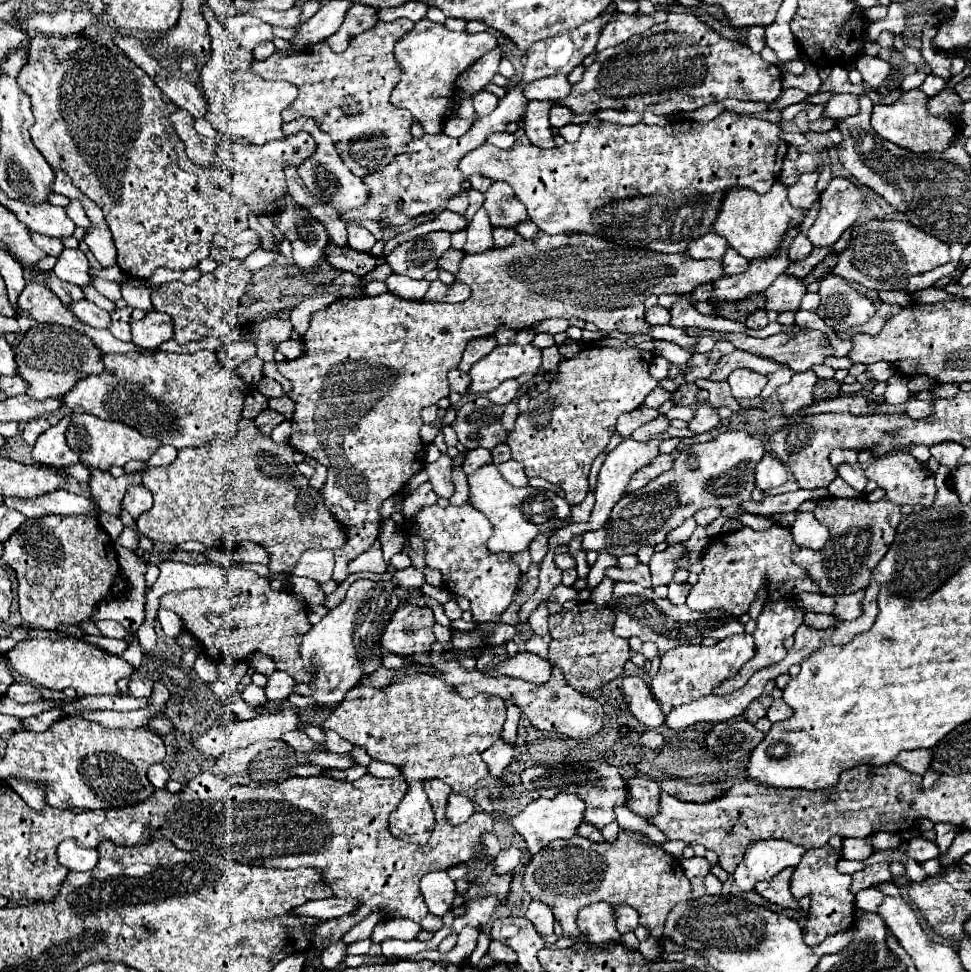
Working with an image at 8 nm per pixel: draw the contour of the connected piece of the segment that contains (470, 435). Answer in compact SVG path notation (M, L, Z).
M484 396L470 398L456 410L456 420L452 424L460 444L464 444L468 450L492 450L494 446L506 442L506 430L500 424L502 412L504 406L492 404L492 400Z

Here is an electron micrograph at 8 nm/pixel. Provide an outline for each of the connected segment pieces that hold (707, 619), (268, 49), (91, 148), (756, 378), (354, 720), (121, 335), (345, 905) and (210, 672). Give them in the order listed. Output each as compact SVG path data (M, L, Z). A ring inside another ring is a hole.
M616 582L612 600L608 604L612 612L616 614L614 632L622 638L640 638L642 642L654 642L658 650L670 650L682 644L700 644L702 638L710 636L716 640L722 640L730 634L744 632L744 626L738 622L738 618L732 618L724 612L694 612L688 606L674 606L666 598L658 598L652 588L642 588L634 582Z
M260 42L260 44L252 50L252 54L254 54L258 60L264 60L264 58L272 56L274 52L276 52L276 48L274 48L272 42Z
M36 34L32 38L32 48L30 48L30 54L28 54L28 64L20 70L18 84L30 96L30 102L32 102L34 124L30 128L30 136L32 136L34 146L42 152L42 156L46 158L46 162L52 168L64 170L70 176L70 180L90 200L94 200L102 208L106 224L108 224L108 228L110 228L110 232L114 236L114 246L118 250L118 266L122 268L122 272L126 272L128 276L134 276L134 278L150 278L158 268L188 270L188 268L198 266L198 262L202 262L204 258L208 258L208 254L210 254L210 242L212 242L212 236L216 232L222 232L226 238L234 238L238 232L242 232L244 228L248 228L248 208L238 200L238 197L232 194L232 190L230 190L230 176L226 172L224 172L224 184L222 184L220 182L220 174L218 174L218 178L214 178L214 174L208 168L198 168L198 166L192 164L192 160L184 152L182 140L172 132L172 126L168 122L168 112L170 112L170 100L168 100L168 96L150 80L150 76L146 72L142 72L138 66L132 66L128 60L130 58L126 54L112 52L106 46L102 46L100 50L84 48L84 50L72 54L66 62L58 64L52 58L52 54L50 54L50 48L46 44L46 36L44 34Z
M734 370L728 376L728 384L730 384L732 396L736 400L750 400L750 398L760 396L766 382L768 382L766 376L756 374L752 370Z
M400 676L388 688L372 688L360 684L346 692L344 700L330 712L324 722L326 730L338 732L344 740L366 748L374 760L390 762L402 768L402 776L410 782L410 790L390 814L390 832L398 840L410 844L426 844L435 826L429 799L422 790L424 778L444 780L452 790L464 794L478 780L490 776L482 752L490 748L502 734L506 706L496 696L462 698L436 676Z
M116 320L116 322L112 322L112 326L110 326L108 330L112 330L112 334L114 334L118 340L122 340L122 342L130 342L130 340L132 340L132 334L130 334L130 324L128 324L128 322Z
M324 898L324 900L310 900L292 910L292 916L312 916L312 918L338 918L344 914L352 914L358 906L354 898Z
M198 654L192 672L202 680L202 682L210 682L218 678L218 670L216 670L216 662L208 656L208 654Z

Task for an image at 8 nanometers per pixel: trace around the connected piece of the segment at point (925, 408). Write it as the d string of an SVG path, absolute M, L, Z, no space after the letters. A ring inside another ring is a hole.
M914 394L908 396L908 400L904 402L904 408L906 408L906 414L912 418L924 418L930 414L930 402L920 402Z

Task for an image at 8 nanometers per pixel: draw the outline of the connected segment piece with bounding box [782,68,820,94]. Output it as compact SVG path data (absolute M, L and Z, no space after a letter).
M808 68L802 76L794 76L794 74L786 76L782 84L786 84L786 88L800 88L808 94L816 94L816 90L820 88L820 78L818 78L818 72Z

